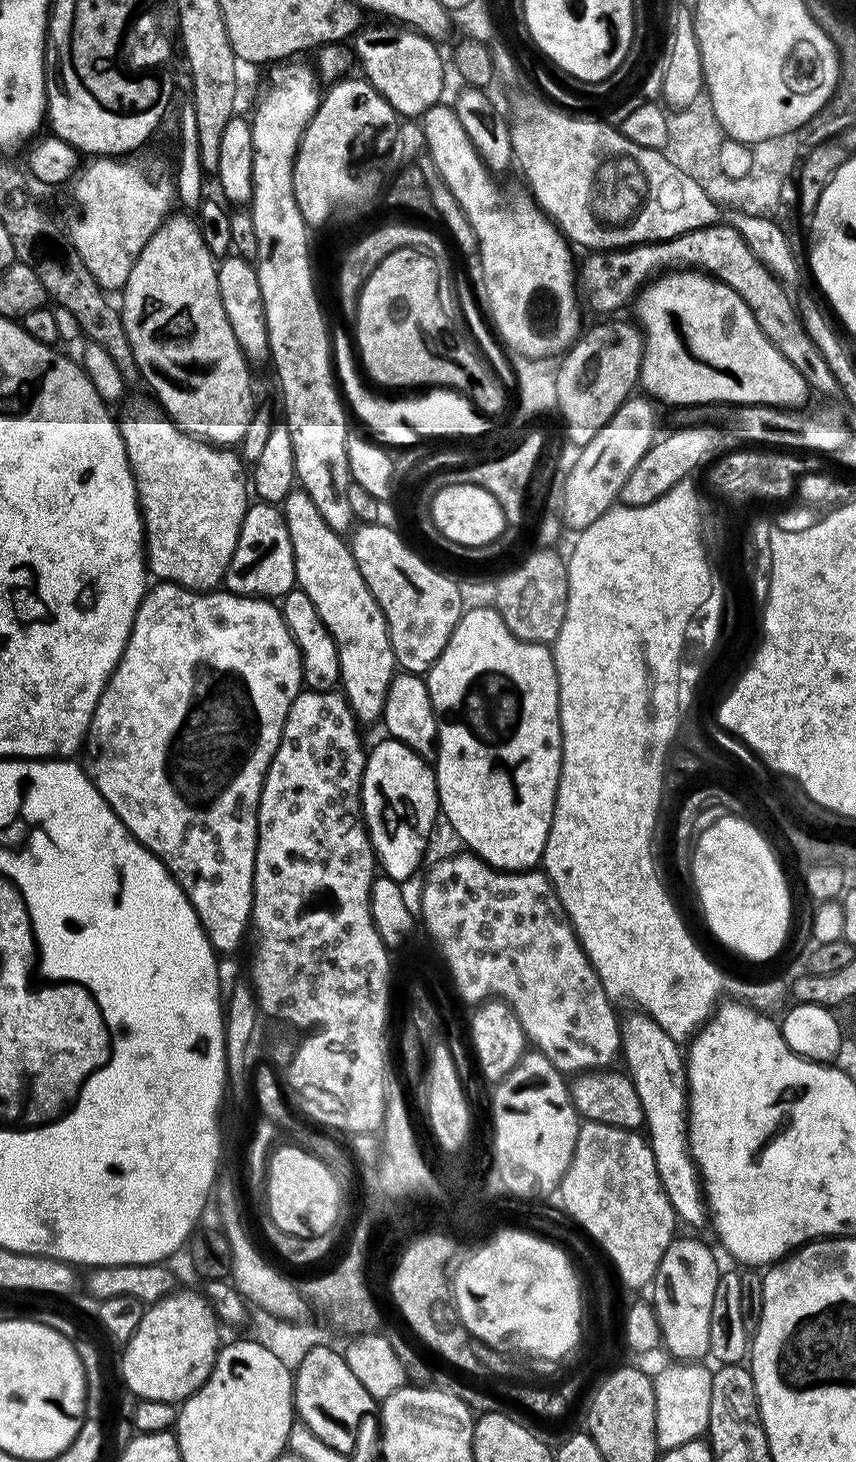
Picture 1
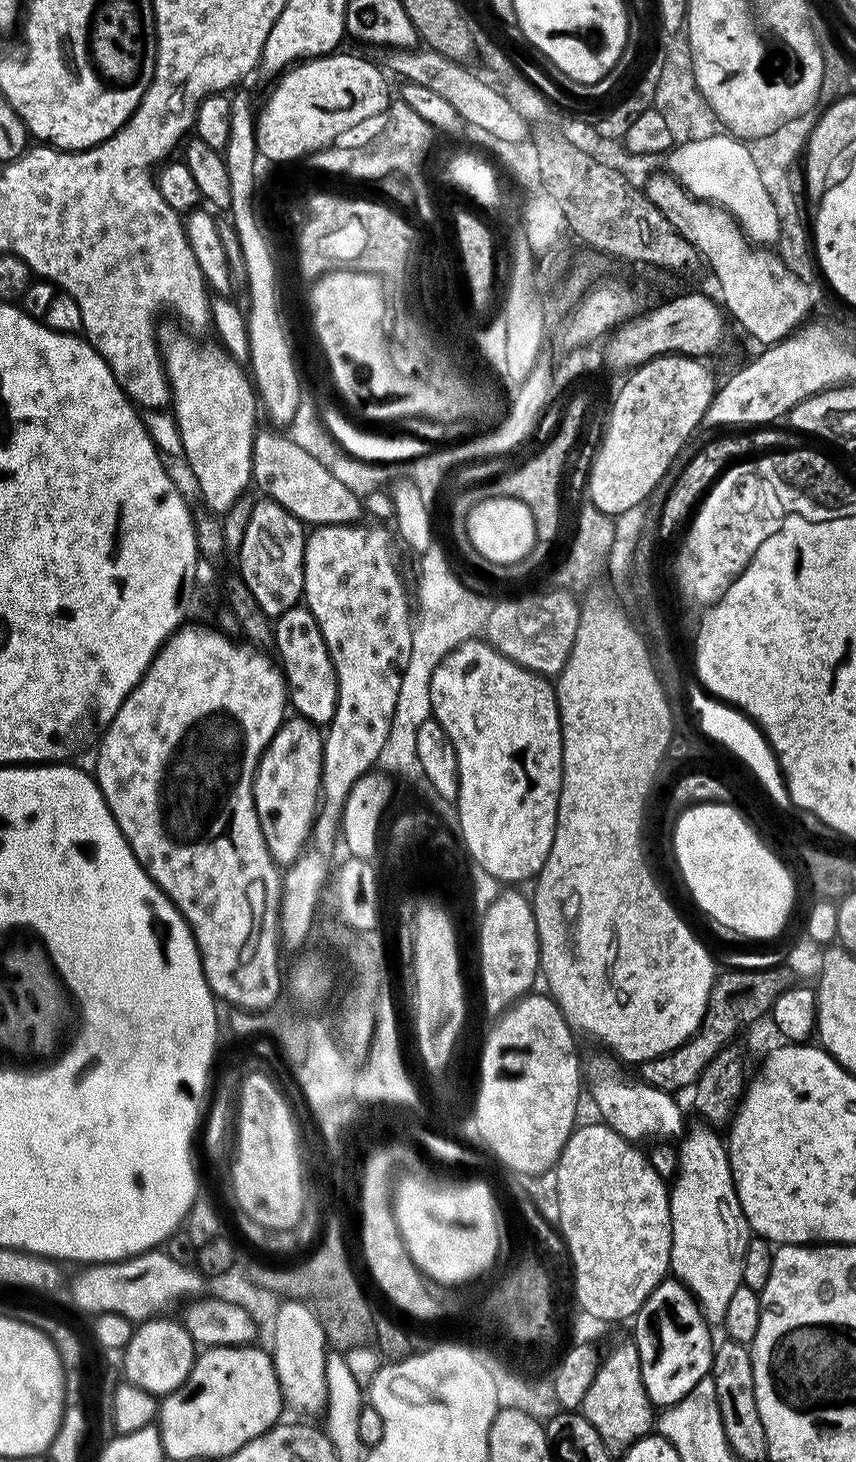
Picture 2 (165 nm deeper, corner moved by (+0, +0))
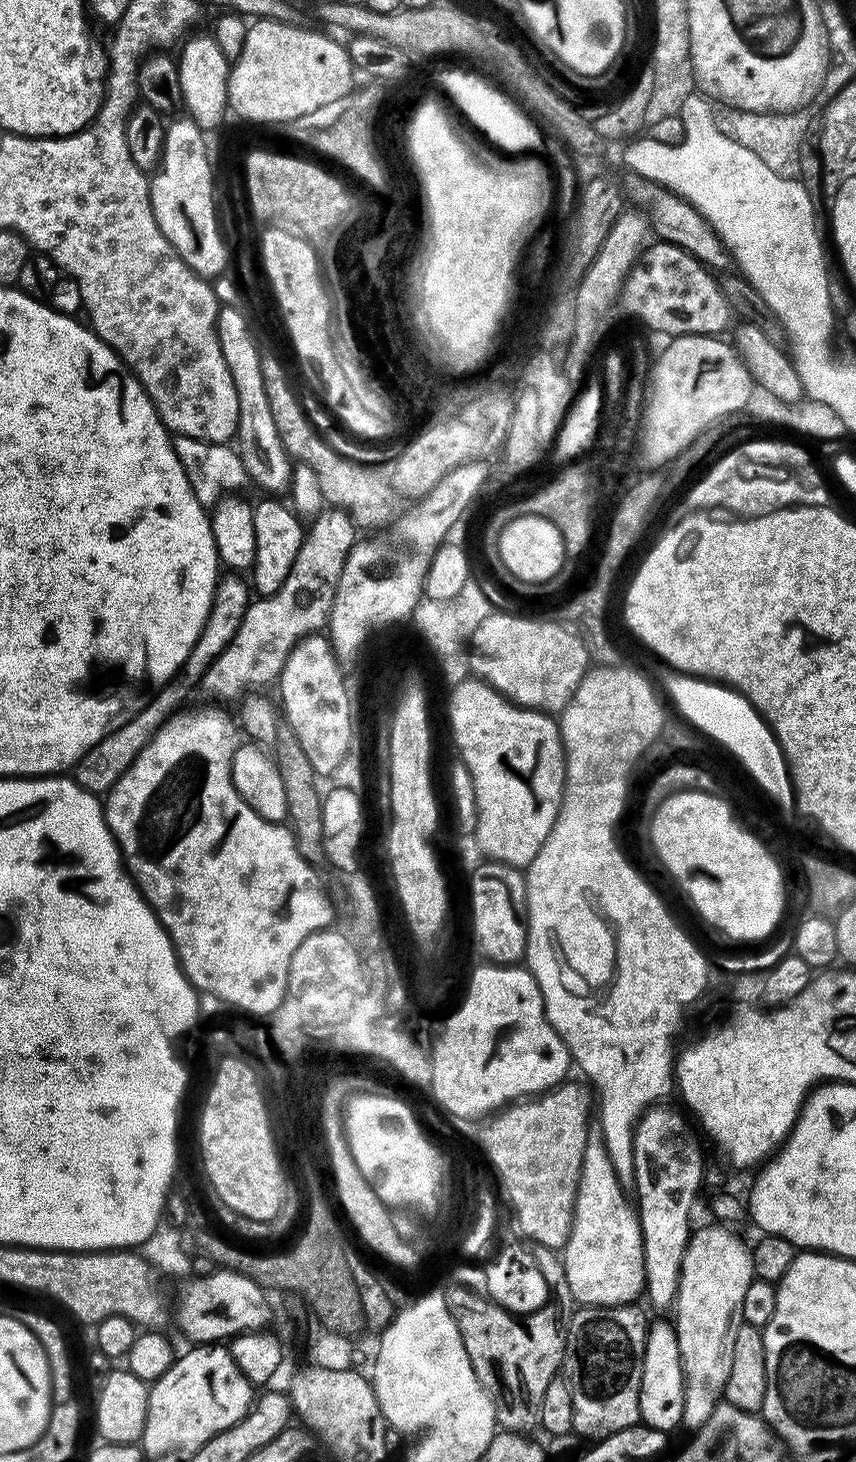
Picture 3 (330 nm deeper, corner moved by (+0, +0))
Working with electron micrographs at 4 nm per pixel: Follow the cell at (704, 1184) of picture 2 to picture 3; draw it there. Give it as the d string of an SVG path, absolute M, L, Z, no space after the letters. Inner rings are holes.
M712 1222L709 1228L697 1227L688 1239L686 1254L680 1267L680 1281L676 1291L674 1327L678 1338L680 1361L684 1371L684 1419L683 1427L698 1430L710 1418L717 1404L721 1403L726 1378L730 1378L730 1365L734 1363L734 1334L741 1326L742 1298L754 1278L753 1253L735 1236L731 1227Z

